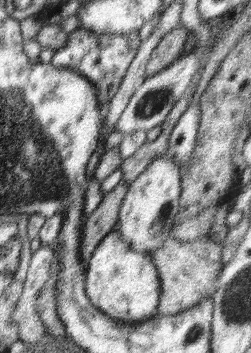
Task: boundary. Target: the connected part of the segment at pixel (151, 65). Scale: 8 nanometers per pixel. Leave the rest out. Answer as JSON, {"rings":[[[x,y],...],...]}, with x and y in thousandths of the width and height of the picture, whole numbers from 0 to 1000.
{"rings":[[[749,71],[709,74],[645,105],[645,113],[614,133],[582,184],[586,218],[614,215],[637,198],[653,198],[681,176],[717,161],[733,119],[749,108],[753,76]]]}

